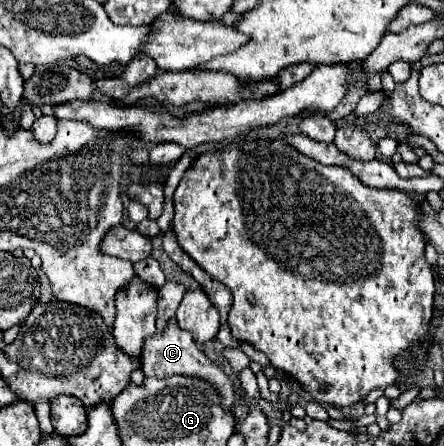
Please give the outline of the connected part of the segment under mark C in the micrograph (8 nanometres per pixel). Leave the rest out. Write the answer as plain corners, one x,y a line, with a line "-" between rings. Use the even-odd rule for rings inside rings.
172,317
166,327
158,333
154,333
152,337
148,337
144,341
142,347
142,371
146,377
170,377
170,375
196,375
196,377
204,377
206,381
212,381
212,385
216,385
216,389
220,389
220,397
224,401
226,409
232,409
232,401
236,399
234,395
234,385
232,381
224,375
224,371
214,365
194,343
192,335
188,331
180,331
176,325
176,319

